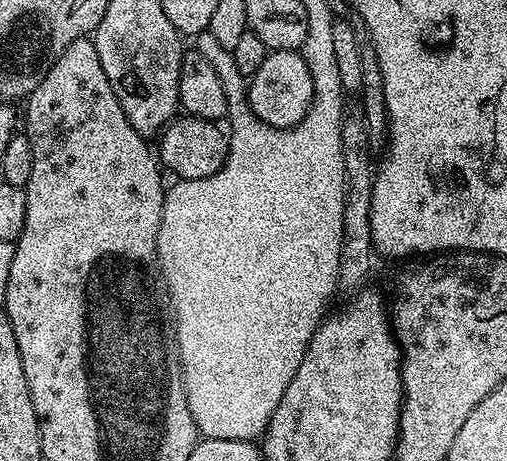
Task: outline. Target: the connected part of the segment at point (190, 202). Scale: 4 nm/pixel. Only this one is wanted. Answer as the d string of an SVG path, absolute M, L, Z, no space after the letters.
M208 31L196 34L195 52L219 75L219 83L223 83L223 91L227 95L227 121L233 124L233 133L228 134L229 154L223 167L215 175L207 179L174 180L165 191L163 215L159 223L157 236L157 259L162 278L175 314L175 332L177 349L181 352L181 376L185 378L185 394L191 411L191 419L195 419L198 434L202 438L235 439L236 441L253 441L264 434L269 425L275 407L279 407L279 399L287 391L287 383L295 379L295 371L299 371L299 363L303 363L303 355L311 343L311 335L321 326L330 308L329 300L333 293L338 292L338 277L340 275L340 247L344 237L344 201L345 173L343 163L343 147L341 146L341 128L343 116L341 108L345 105L347 90L342 87L339 79L339 67L335 67L335 55L332 51L325 53L321 61L321 74L316 74L313 83L313 102L305 112L305 118L290 129L276 129L259 120L249 105L249 87L247 78L235 67L233 50L222 47Z

